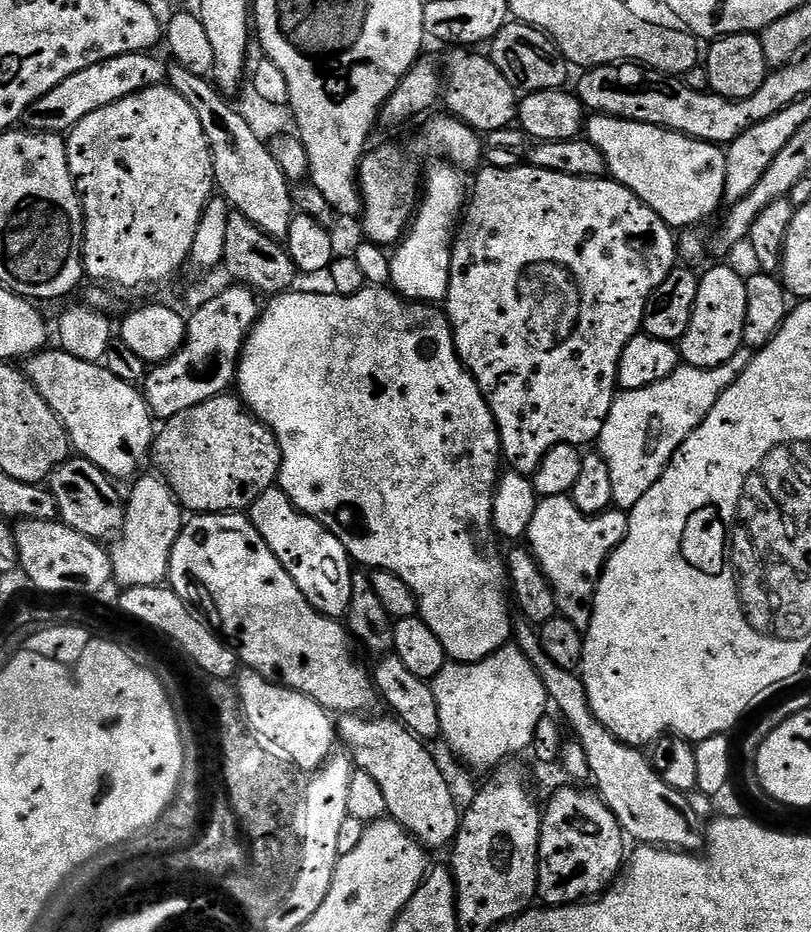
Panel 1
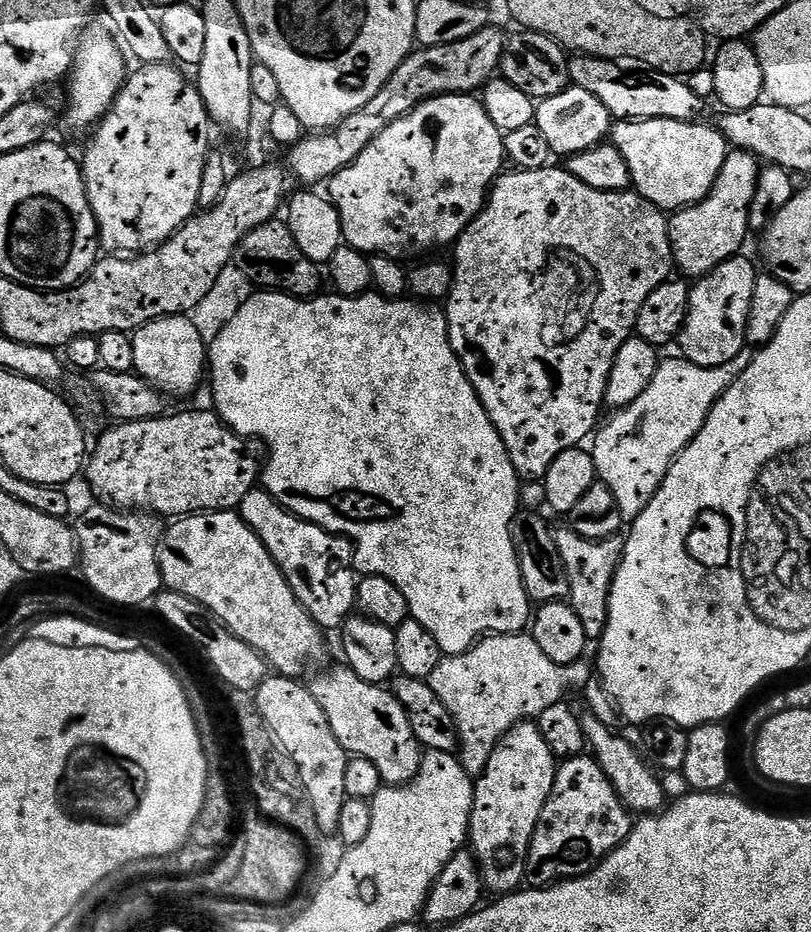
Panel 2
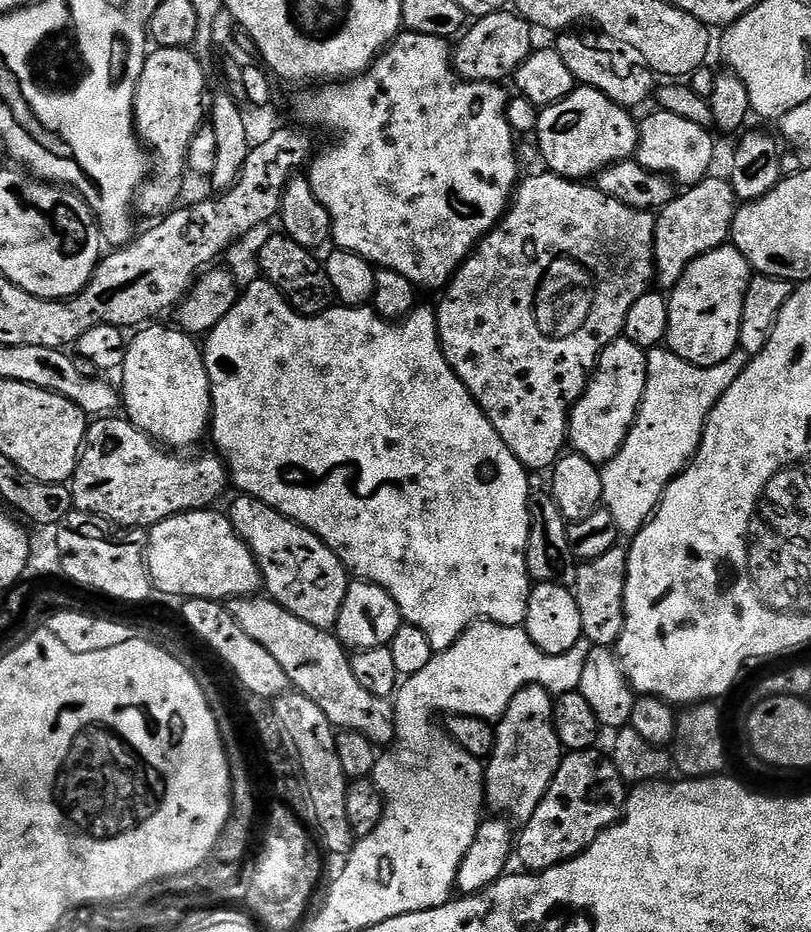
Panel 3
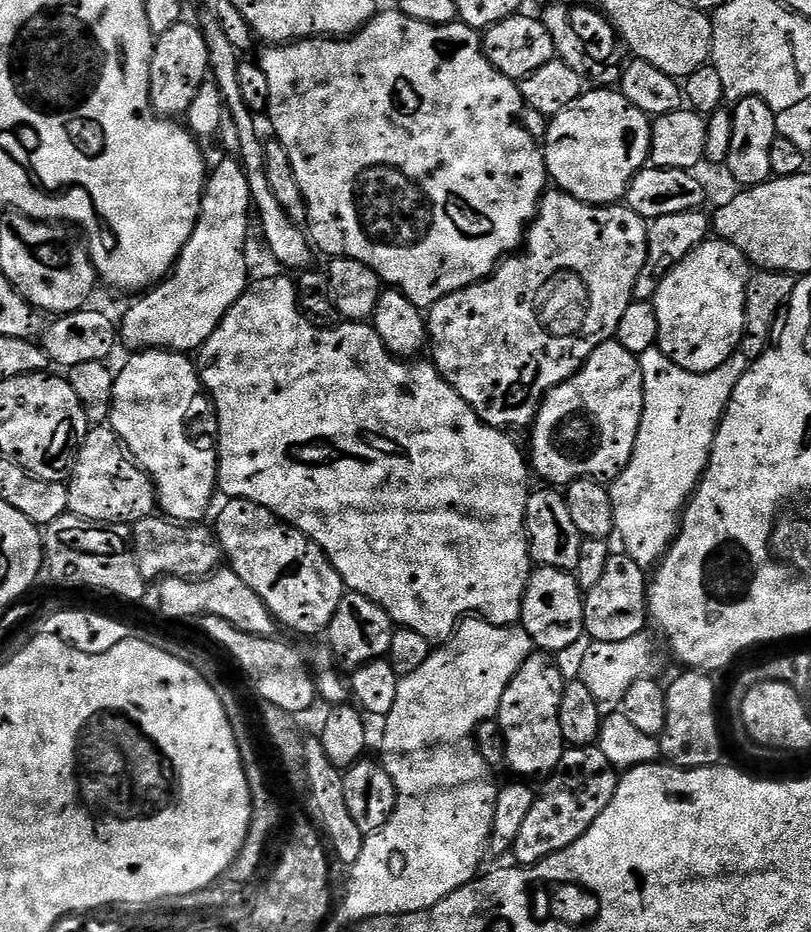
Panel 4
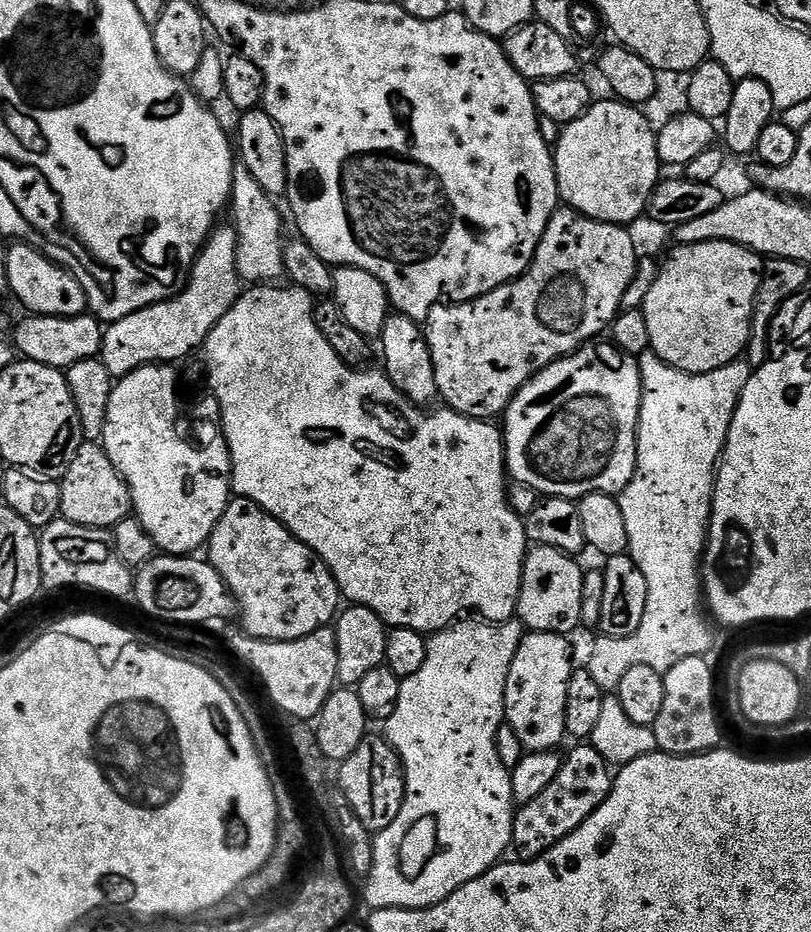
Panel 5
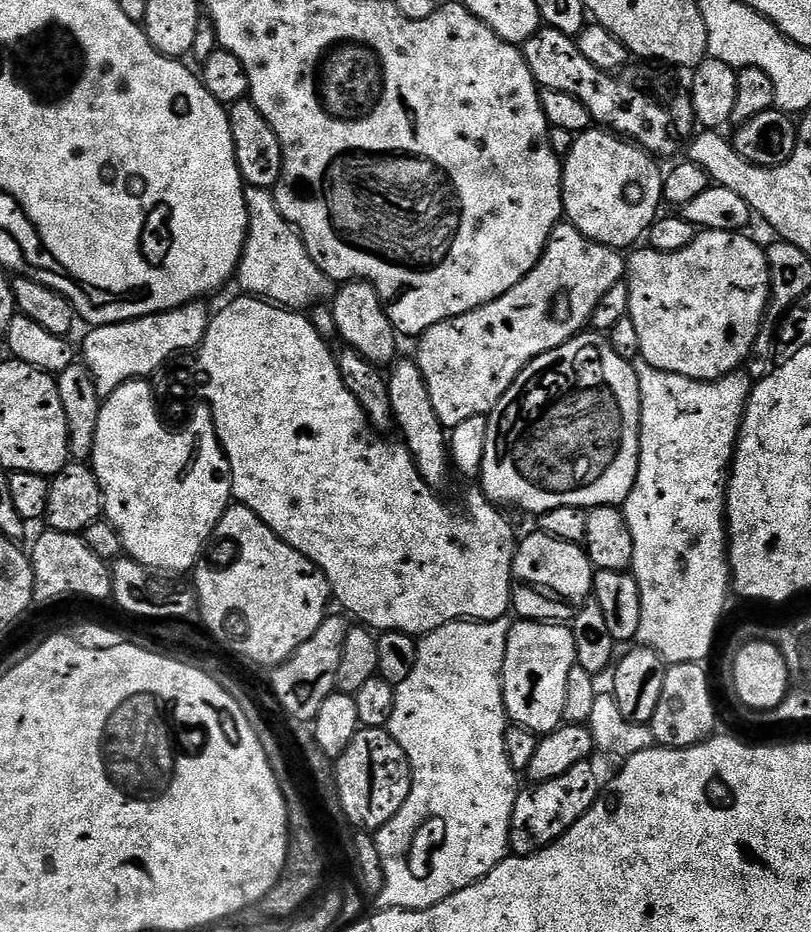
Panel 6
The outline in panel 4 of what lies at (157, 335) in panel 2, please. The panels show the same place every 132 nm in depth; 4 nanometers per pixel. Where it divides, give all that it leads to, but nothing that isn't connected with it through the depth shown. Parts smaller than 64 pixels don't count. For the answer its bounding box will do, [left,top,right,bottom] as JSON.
[110,350,220,524]

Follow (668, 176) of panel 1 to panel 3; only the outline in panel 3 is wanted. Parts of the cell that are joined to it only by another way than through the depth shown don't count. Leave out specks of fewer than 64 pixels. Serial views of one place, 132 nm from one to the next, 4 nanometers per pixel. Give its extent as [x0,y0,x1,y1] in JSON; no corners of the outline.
[635,110,716,186]

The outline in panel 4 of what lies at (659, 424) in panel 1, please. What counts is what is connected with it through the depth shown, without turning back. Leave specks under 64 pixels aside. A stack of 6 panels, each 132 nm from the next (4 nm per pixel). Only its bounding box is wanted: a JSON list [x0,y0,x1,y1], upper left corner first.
[610,347,746,570]

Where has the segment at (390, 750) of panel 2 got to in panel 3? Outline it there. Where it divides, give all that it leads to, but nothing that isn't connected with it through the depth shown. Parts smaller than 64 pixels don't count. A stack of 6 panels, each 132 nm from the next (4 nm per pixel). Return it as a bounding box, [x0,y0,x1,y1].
[226,594,396,746]

